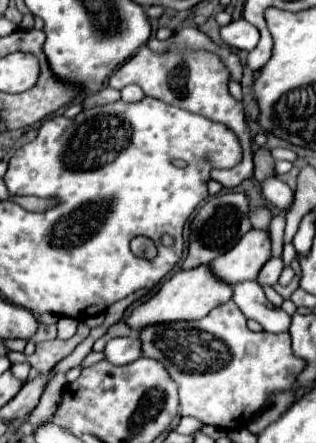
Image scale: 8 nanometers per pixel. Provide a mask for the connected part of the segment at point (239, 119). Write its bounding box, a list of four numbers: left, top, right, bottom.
[108,45,254,189]

